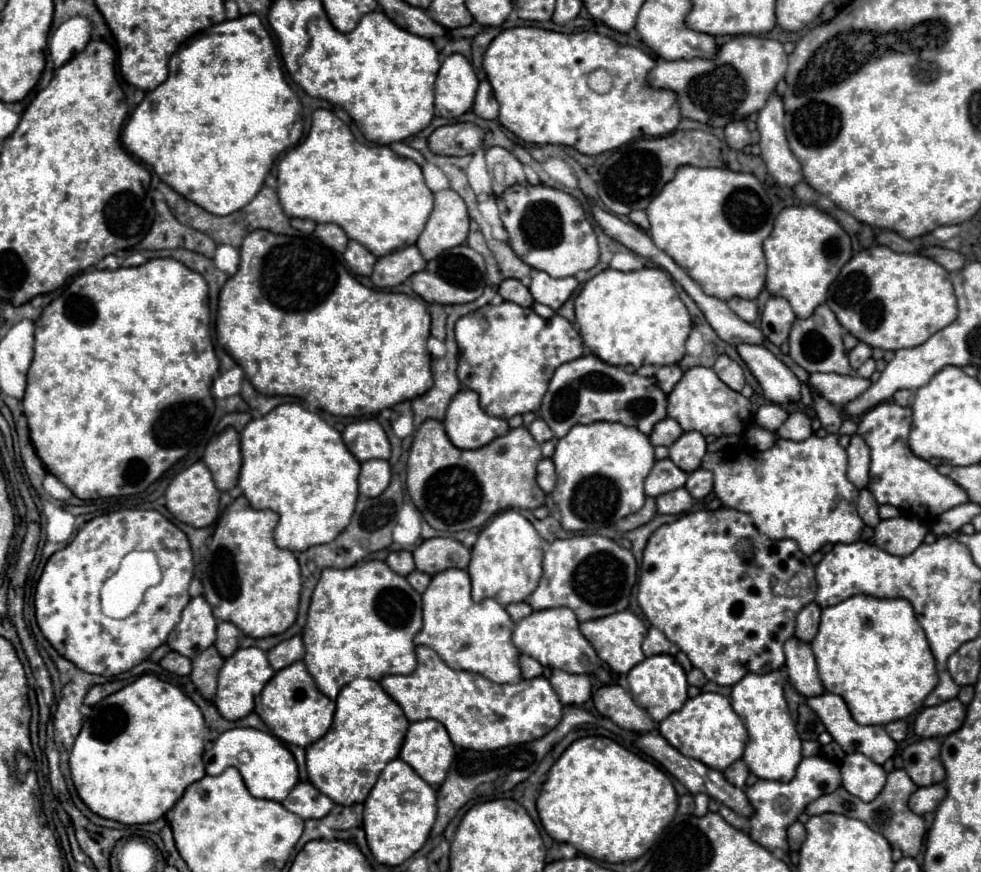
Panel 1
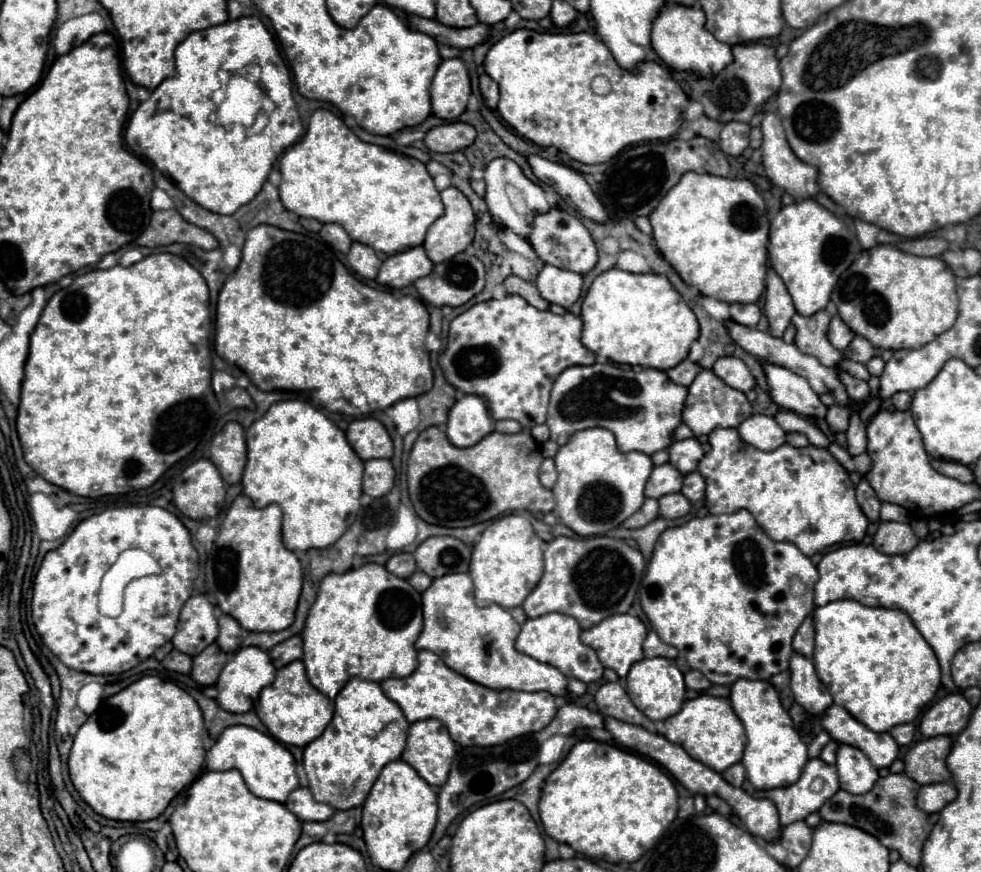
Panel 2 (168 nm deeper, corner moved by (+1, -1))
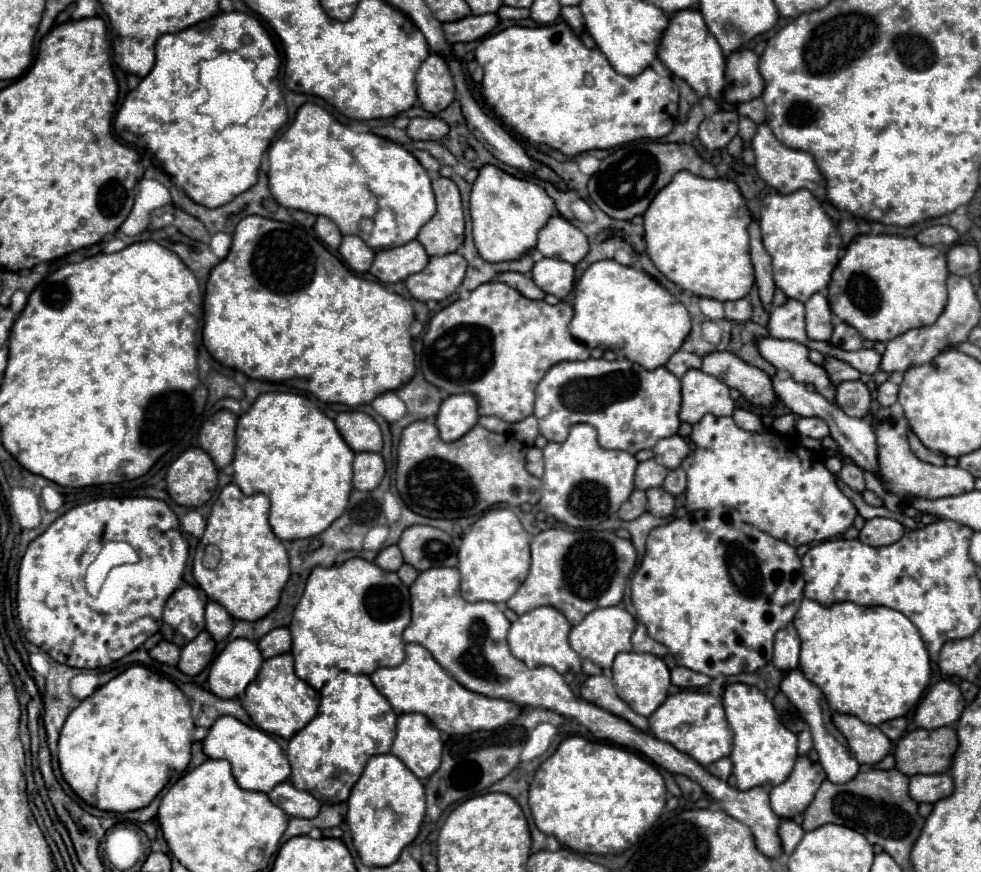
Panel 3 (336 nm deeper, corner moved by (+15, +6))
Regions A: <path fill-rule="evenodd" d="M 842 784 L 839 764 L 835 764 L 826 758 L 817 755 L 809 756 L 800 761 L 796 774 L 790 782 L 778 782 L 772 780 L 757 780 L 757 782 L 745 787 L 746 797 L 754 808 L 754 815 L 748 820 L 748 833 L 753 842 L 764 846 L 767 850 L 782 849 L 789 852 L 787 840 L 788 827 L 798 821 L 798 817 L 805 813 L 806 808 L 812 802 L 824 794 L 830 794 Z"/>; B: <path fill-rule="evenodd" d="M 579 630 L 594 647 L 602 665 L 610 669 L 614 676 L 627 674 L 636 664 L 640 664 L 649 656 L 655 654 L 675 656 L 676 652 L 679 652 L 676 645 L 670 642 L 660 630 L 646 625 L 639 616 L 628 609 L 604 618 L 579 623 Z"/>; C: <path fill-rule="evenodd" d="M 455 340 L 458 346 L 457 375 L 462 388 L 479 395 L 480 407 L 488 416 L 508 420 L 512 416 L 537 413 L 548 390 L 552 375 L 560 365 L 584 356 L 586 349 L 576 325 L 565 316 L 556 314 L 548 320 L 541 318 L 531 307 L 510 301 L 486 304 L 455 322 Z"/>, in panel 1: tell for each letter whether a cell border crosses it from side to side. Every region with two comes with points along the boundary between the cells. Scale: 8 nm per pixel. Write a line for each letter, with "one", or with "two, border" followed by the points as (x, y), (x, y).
A: one
B: two, border (649, 626), (641, 644), (642, 653), (646, 657)
C: one

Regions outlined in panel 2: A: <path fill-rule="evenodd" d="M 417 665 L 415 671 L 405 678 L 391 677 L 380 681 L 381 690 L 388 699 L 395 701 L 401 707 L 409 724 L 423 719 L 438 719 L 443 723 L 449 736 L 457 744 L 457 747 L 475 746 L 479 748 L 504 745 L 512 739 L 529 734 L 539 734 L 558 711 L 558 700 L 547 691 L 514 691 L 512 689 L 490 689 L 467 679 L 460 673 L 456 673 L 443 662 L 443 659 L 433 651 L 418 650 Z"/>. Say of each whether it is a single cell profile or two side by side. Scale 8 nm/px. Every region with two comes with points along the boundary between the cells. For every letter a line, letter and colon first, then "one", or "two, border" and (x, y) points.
A: one

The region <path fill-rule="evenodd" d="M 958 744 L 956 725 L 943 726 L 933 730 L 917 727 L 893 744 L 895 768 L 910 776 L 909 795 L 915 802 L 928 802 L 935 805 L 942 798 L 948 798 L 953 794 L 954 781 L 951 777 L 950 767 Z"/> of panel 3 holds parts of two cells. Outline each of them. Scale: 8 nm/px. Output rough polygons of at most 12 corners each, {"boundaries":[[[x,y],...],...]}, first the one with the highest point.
{"boundaries":[[[956,725],[917,727],[893,744],[910,777],[950,771]],[[950,771],[910,777],[909,795],[935,805],[953,794]]]}

